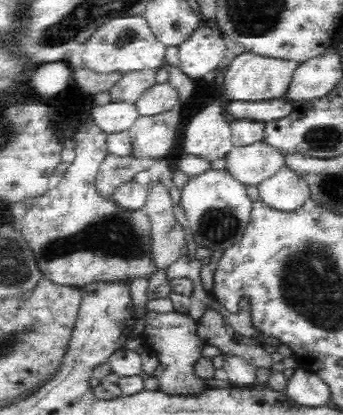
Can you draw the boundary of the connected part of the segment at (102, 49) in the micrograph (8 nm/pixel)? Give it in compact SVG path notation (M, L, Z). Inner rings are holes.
M125 16L125 18L113 18L111 22L101 24L97 32L85 42L81 60L87 67L103 73L109 71L130 73L147 69L157 70L166 62L165 49L166 46L157 40L144 16Z

